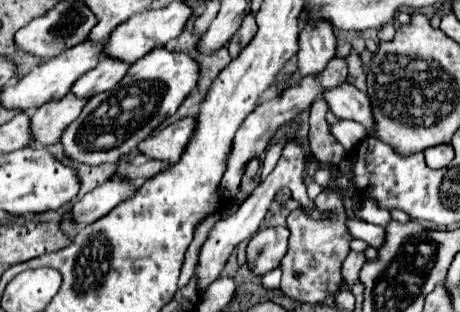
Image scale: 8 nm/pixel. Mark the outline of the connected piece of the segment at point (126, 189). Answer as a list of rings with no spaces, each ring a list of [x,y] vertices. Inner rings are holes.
[[[108,179],[106,183],[98,185],[94,191],[86,193],[84,199],[72,207],[72,219],[78,225],[94,223],[96,219],[110,213],[110,209],[116,207],[120,201],[132,197],[134,191],[136,187],[132,187],[128,181]]]

